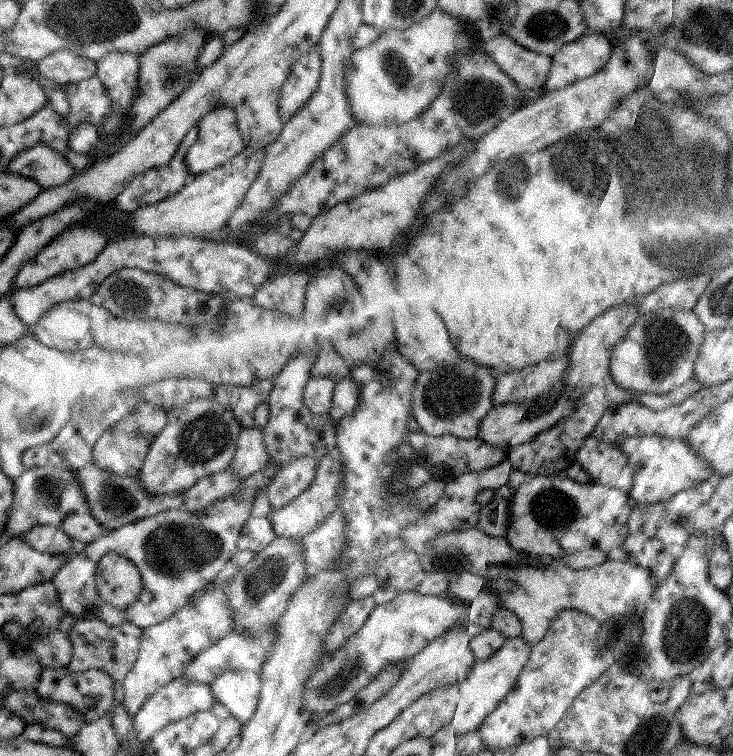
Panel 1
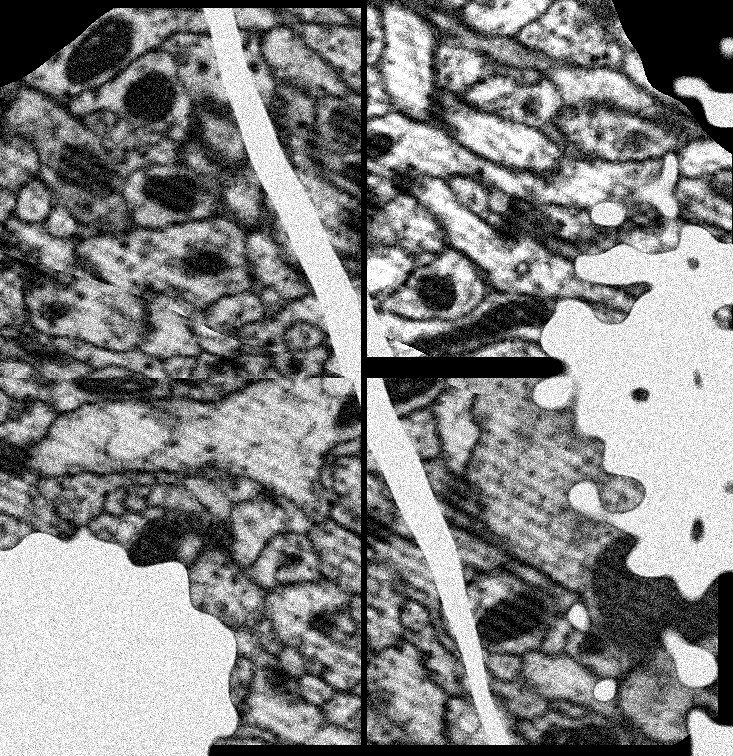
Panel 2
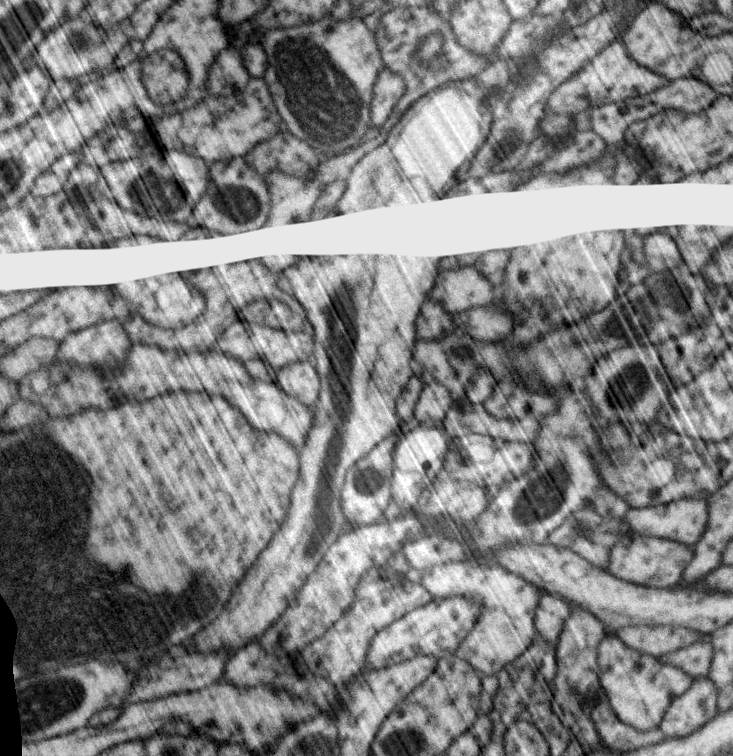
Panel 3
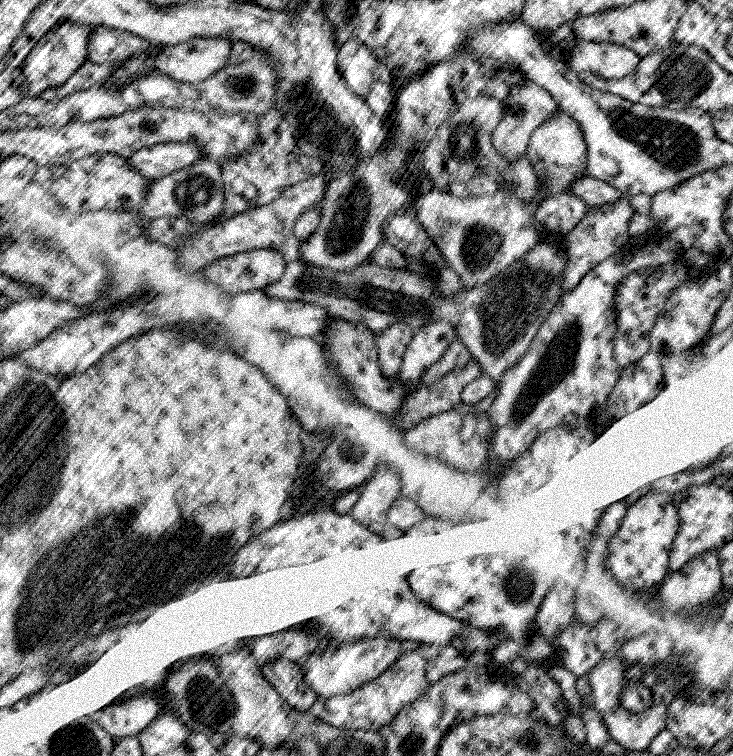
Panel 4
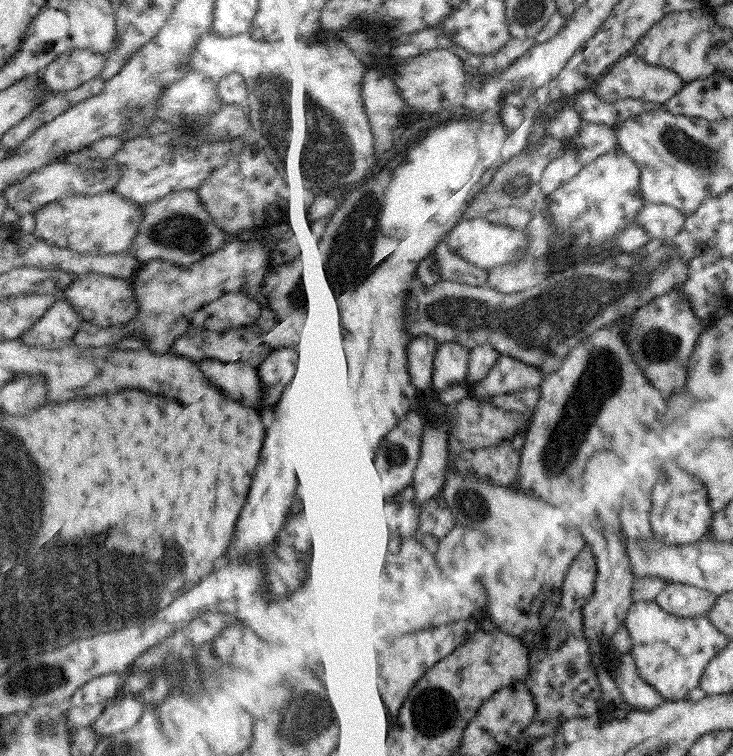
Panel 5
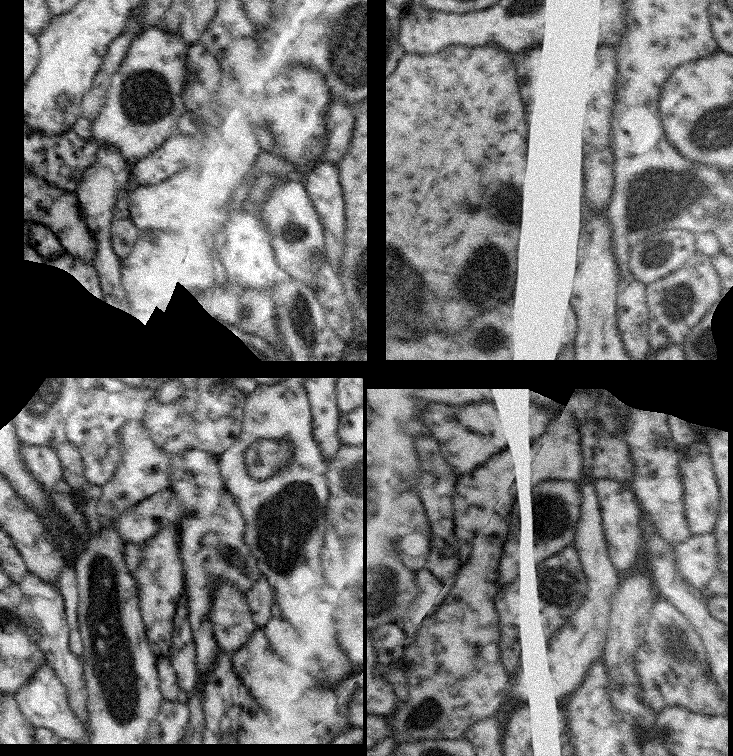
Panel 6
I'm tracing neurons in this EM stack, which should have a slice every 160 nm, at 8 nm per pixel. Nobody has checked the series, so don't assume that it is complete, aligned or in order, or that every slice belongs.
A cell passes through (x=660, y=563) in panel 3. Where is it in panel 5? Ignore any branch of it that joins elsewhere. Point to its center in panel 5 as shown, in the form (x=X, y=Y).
(x=681, y=514)

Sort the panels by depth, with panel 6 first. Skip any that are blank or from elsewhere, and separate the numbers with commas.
6, 1, 2, 3, 5, 4

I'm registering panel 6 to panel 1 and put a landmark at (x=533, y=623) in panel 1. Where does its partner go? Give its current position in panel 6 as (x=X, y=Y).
(x=40, y=34)

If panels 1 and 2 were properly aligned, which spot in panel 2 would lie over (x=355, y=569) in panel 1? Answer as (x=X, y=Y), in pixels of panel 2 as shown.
(x=207, y=446)

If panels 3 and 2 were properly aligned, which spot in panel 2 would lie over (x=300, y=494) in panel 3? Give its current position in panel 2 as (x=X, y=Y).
(x=488, y=350)

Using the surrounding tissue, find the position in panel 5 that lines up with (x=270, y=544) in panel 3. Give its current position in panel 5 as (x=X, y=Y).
(x=236, y=521)

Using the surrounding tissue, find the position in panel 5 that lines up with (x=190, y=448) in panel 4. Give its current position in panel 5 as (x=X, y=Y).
(x=166, y=460)

